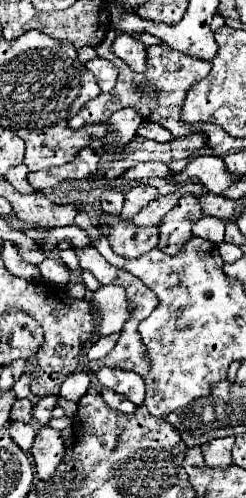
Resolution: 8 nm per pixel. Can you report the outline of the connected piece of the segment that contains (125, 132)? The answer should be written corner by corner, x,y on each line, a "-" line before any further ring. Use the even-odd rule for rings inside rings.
123,108
123,110
115,112
107,120
107,126
111,128
111,142
103,150
115,152
115,150
123,148
137,134
137,128
141,122
143,122
143,118
133,108
-
113,128
117,128
117,130
113,130

